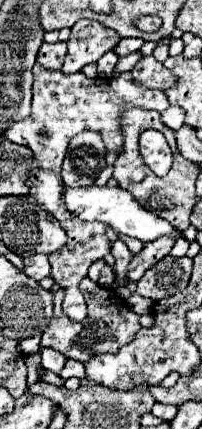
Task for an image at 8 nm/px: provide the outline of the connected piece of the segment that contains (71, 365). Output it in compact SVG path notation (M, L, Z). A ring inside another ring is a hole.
M68 359L64 369L60 371L60 377L62 379L68 379L68 377L78 377L84 381L84 363L76 361L76 359Z

